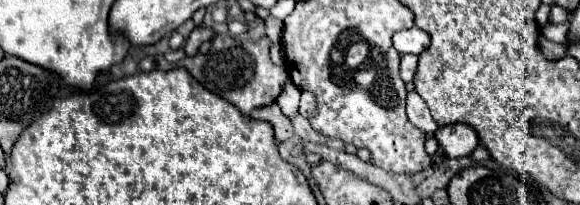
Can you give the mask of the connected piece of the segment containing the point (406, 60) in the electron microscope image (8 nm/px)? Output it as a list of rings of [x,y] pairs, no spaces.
[[[405,54],[401,56],[401,78],[409,84],[417,72],[417,62],[419,62],[419,56],[415,54]]]

